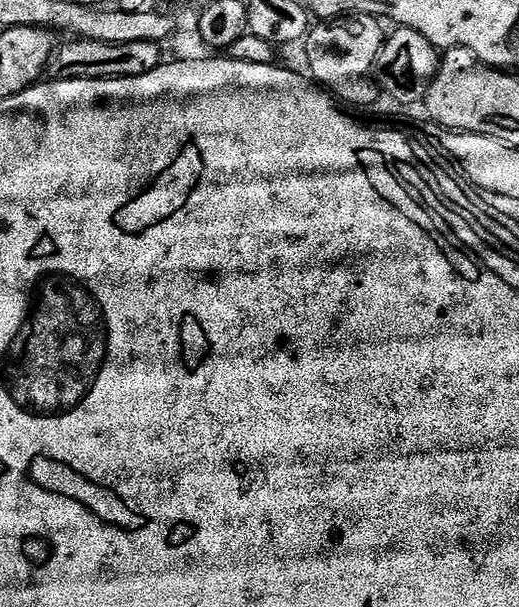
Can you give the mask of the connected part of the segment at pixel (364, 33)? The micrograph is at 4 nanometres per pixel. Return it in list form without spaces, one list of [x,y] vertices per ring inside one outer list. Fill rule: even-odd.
[[[361,16],[352,20],[344,19],[339,23],[320,23],[313,26],[302,43],[313,75],[311,78],[339,100],[344,99],[354,105],[372,104],[380,97],[379,90],[369,75],[375,68],[380,44],[386,38],[382,27],[383,24],[375,16]]]

